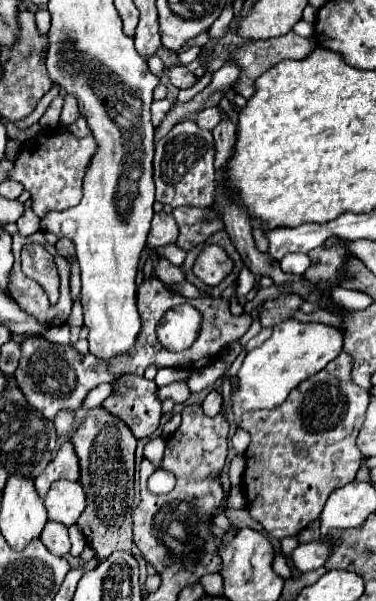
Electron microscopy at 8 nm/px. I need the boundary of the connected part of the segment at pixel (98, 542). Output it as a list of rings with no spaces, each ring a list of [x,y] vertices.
[[[93,408],[73,432],[71,442],[81,468],[79,484],[87,494],[87,506],[77,520],[77,526],[87,544],[95,550],[97,562],[103,562],[113,550],[133,548],[133,472],[137,440],[117,416],[111,416],[103,408]]]

